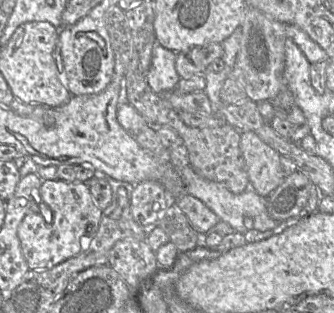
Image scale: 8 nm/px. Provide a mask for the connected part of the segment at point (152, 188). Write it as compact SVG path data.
M157 181L135 184L130 196L133 219L145 231L159 226L166 210L174 204L176 197Z

